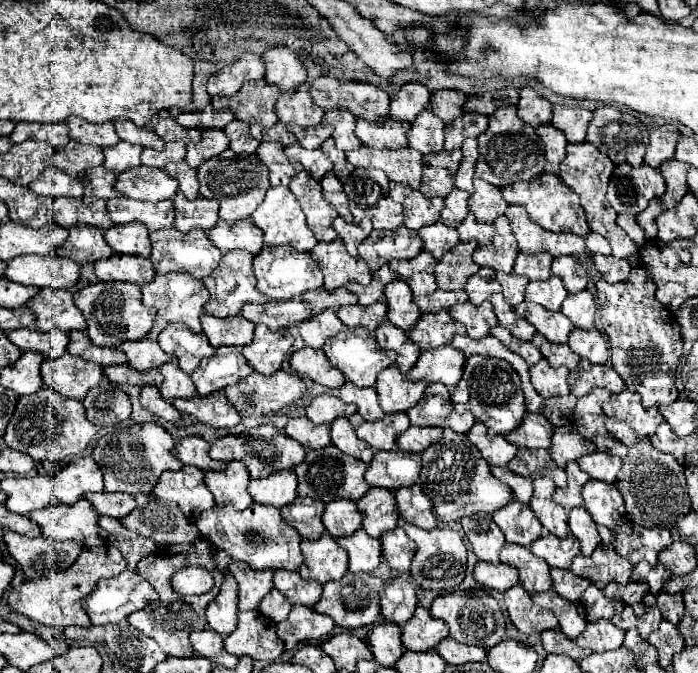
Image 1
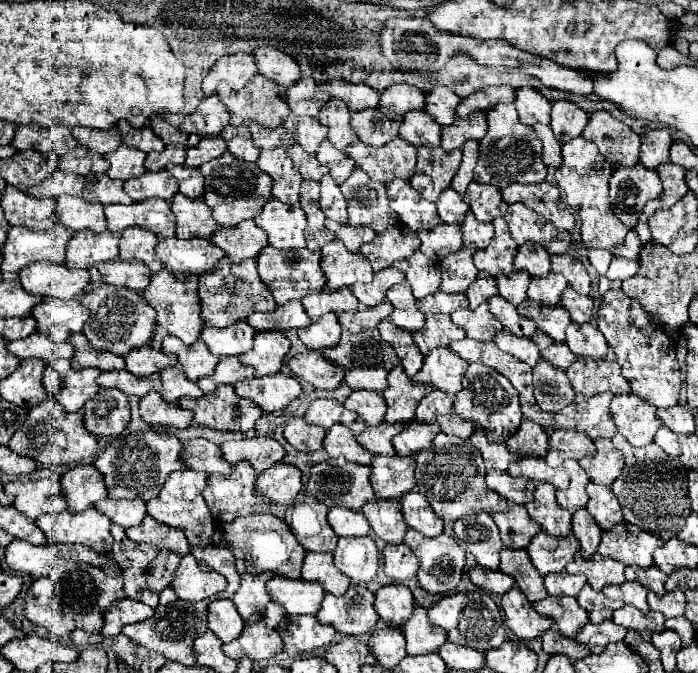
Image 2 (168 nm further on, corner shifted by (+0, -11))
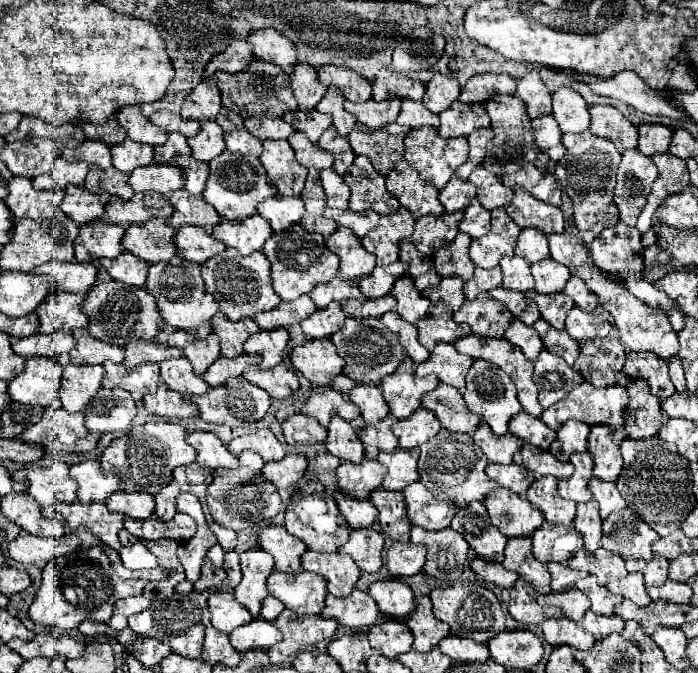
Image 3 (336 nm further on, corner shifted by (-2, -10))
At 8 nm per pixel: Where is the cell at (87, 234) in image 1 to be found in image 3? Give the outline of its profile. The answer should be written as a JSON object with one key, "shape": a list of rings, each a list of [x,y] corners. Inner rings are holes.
{"shape":[[[98,220],[80,226],[80,234],[74,242],[78,262],[98,262],[98,258],[114,258],[122,252],[124,228]]]}

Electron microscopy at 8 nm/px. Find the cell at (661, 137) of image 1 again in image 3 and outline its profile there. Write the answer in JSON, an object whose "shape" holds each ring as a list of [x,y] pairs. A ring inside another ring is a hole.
{"shape":[[[644,122],[638,126],[640,138],[638,138],[638,150],[646,156],[664,154],[668,152],[670,140],[672,140],[672,128],[660,124],[660,122]]]}

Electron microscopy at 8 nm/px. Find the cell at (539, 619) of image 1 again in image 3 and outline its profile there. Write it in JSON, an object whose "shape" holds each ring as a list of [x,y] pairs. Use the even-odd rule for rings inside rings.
{"shape":[[[520,578],[512,588],[502,590],[502,600],[504,600],[510,616],[522,624],[540,624],[546,618],[562,616],[560,608],[540,606],[536,602],[536,592],[524,578]]]}

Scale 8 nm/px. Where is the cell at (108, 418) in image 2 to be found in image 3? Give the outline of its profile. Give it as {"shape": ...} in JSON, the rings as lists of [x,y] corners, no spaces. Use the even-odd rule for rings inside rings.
{"shape":[[[100,388],[96,398],[84,408],[86,426],[92,432],[126,432],[136,416],[136,404],[130,392],[122,388]]]}

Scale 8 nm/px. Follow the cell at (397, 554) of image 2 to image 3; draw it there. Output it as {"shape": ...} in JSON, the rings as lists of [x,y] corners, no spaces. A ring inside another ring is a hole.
{"shape":[[[394,542],[386,554],[388,572],[392,576],[414,576],[426,562],[426,548],[412,542]]]}

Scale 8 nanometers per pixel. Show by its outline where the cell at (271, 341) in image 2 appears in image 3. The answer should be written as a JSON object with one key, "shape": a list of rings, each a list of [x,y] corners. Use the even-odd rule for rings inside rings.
{"shape":[[[278,328],[272,332],[262,330],[258,334],[252,334],[252,338],[248,338],[248,342],[244,344],[244,352],[260,354],[262,356],[260,366],[262,370],[268,370],[282,362],[284,352],[288,348],[288,340],[290,340],[290,334],[286,332],[286,328]]]}

